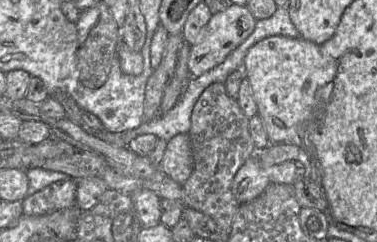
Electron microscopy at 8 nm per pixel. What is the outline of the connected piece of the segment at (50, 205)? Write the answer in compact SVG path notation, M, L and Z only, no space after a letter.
M73 178L54 182L22 200L23 215L45 215L76 205L77 181Z

